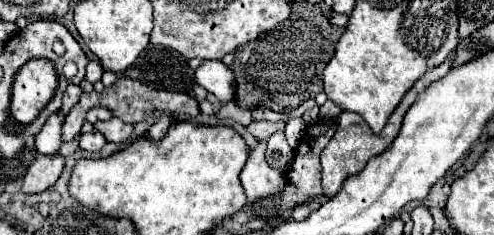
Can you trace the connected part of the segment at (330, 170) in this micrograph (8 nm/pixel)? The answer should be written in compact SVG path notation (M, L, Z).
M449 55L447 61L441 63L439 67L427 71L427 73L413 85L413 89L401 99L401 103L397 105L397 109L393 111L391 119L387 121L387 125L383 127L381 133L373 133L373 131L369 129L369 125L365 123L365 119L359 117L359 115L355 115L355 113L343 111L343 113L339 115L337 131L335 131L335 135L331 137L331 141L327 143L327 147L325 147L323 153L321 153L321 165L323 165L323 181L321 181L321 185L323 185L323 195L325 195L325 197L333 197L333 195L341 189L341 183L343 183L349 175L359 173L371 157L381 155L381 153L393 143L395 135L399 133L399 129L401 129L401 125L403 125L403 117L405 117L407 109L415 103L415 99L419 97L419 93L423 93L423 89L427 89L427 85L431 85L433 81L437 81L437 79L441 79L441 77L445 77L445 75L449 73L451 61L453 61L453 55Z

